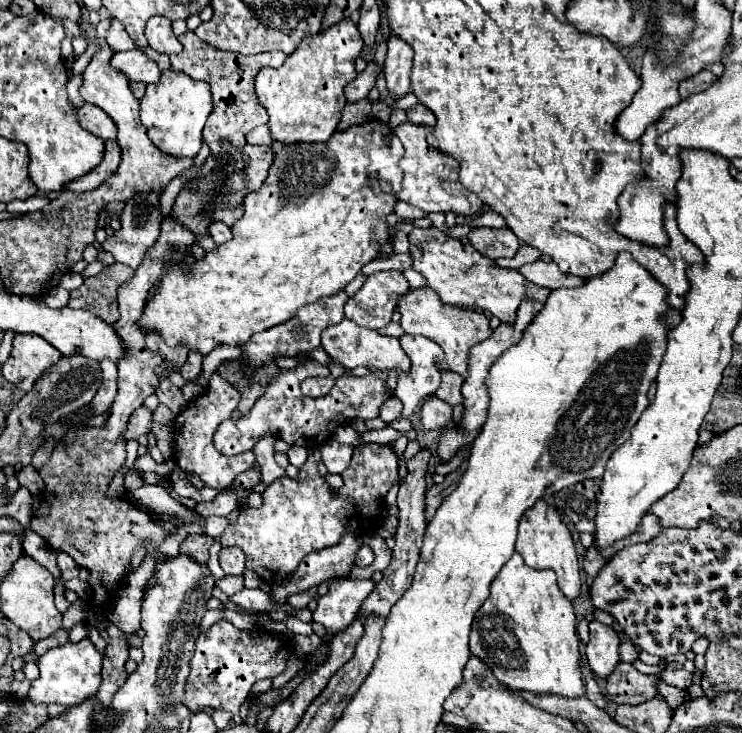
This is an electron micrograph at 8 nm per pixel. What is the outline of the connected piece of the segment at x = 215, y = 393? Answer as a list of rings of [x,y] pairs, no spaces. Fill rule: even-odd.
[[[216,370],[212,374],[212,390],[210,390],[210,382],[208,382],[208,394],[200,394],[192,402],[188,402],[188,406],[174,418],[174,460],[176,460],[176,466],[182,468],[186,474],[196,474],[206,486],[210,486],[218,492],[224,492],[224,490],[234,492],[234,490],[230,490],[230,486],[234,484],[236,476],[250,470],[256,464],[256,454],[252,450],[236,454],[236,456],[224,456],[224,454],[216,452],[216,448],[212,444],[212,436],[214,436],[216,428],[220,426],[222,420],[232,416],[232,412],[240,404],[240,398],[242,398],[242,394],[234,388],[234,384],[224,380],[220,376],[220,372]]]

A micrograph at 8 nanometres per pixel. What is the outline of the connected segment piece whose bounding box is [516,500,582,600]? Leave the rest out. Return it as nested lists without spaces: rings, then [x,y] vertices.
[[[538,500],[524,516],[520,518],[518,526],[518,540],[516,540],[516,552],[524,558],[524,562],[538,570],[554,570],[558,576],[558,588],[568,600],[576,600],[580,596],[580,566],[576,558],[576,548],[570,536],[570,530],[562,524],[558,512],[548,506],[544,500]]]

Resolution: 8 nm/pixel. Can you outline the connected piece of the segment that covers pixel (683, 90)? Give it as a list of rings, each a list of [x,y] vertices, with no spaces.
[[[704,70],[704,72],[698,72],[696,76],[684,80],[680,84],[680,96],[682,98],[688,98],[692,94],[698,94],[698,92],[704,92],[708,90],[714,82],[718,82],[718,76],[714,76],[710,70]]]

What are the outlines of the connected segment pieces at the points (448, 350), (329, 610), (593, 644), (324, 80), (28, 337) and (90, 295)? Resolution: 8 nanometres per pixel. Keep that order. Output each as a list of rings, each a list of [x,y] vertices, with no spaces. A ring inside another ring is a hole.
[[[432,288],[410,290],[408,294],[404,294],[404,298],[400,298],[398,310],[402,314],[400,324],[406,330],[406,334],[428,336],[430,340],[434,340],[444,350],[444,360],[440,362],[440,372],[448,370],[448,372],[456,372],[464,378],[468,376],[470,348],[474,344],[480,344],[482,340],[490,338],[492,332],[494,332],[492,326],[490,326],[490,320],[482,312],[474,312],[474,310],[468,310],[468,308],[444,304],[440,300],[440,296],[436,296],[436,292],[432,292]]]
[[[338,580],[330,582],[328,594],[318,598],[314,622],[322,624],[328,634],[344,630],[360,610],[360,604],[374,590],[372,580]]]
[[[590,622],[590,640],[586,644],[586,660],[596,678],[608,678],[616,664],[620,638],[612,626],[604,626],[600,622]]]
[[[348,18],[328,28],[324,34],[302,40],[280,68],[262,68],[258,72],[256,96],[270,116],[268,128],[274,140],[282,144],[326,142],[336,132],[346,104],[344,88],[356,76],[352,62],[360,54],[362,46],[362,36]]]
[[[16,334],[10,358],[2,366],[2,374],[16,388],[30,392],[36,380],[60,360],[60,352],[46,340],[32,334]]]
[[[110,264],[100,274],[86,278],[84,284],[70,292],[70,308],[82,308],[96,312],[96,316],[104,316],[108,324],[118,320],[118,288],[134,276],[134,270],[124,264]]]

